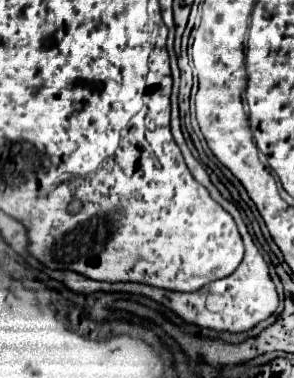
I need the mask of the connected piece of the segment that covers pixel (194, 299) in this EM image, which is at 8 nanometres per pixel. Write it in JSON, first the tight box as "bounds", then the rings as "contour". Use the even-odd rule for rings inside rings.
{"bounds":[50,28,278,334],"contour":[[[174,28],[170,30],[168,34],[168,52],[170,52],[170,66],[172,66],[172,78],[174,78],[174,88],[172,88],[172,120],[170,120],[170,126],[172,126],[172,136],[174,136],[174,142],[180,146],[182,150],[182,156],[184,156],[184,162],[188,166],[188,170],[192,172],[192,176],[196,178],[196,182],[200,182],[202,186],[206,186],[210,196],[218,202],[223,208],[226,208],[226,212],[234,218],[236,226],[238,226],[238,232],[244,240],[244,246],[246,246],[246,254],[244,254],[244,260],[240,262],[240,266],[226,278],[222,280],[216,280],[212,284],[206,284],[204,288],[196,290],[196,292],[168,292],[168,290],[156,290],[156,288],[148,288],[148,286],[136,286],[136,284],[116,284],[116,286],[106,286],[104,282],[96,282],[96,280],[84,280],[84,276],[80,274],[60,274],[60,276],[50,276],[58,282],[62,282],[68,290],[76,292],[76,294],[90,294],[90,292],[126,292],[126,294],[142,294],[142,296],[148,296],[152,300],[156,300],[158,304],[166,306],[168,310],[172,310],[174,314],[178,314],[186,324],[194,324],[198,328],[212,328],[216,332],[232,332],[232,334],[240,334],[240,332],[248,332],[252,330],[258,322],[270,318],[276,308],[278,308],[278,294],[276,294],[276,286],[274,282],[270,280],[270,274],[268,274],[268,264],[264,262],[262,254],[258,252],[258,248],[254,246],[248,230],[246,230],[246,224],[242,222],[242,216],[237,206],[226,199],[220,194],[216,186],[210,182],[206,170],[202,168],[202,164],[190,154],[186,142],[184,142],[184,136],[182,136],[182,130],[180,130],[180,116],[178,116],[178,84],[180,84],[180,70],[178,70],[178,64],[176,64],[176,54],[174,54]]]}

